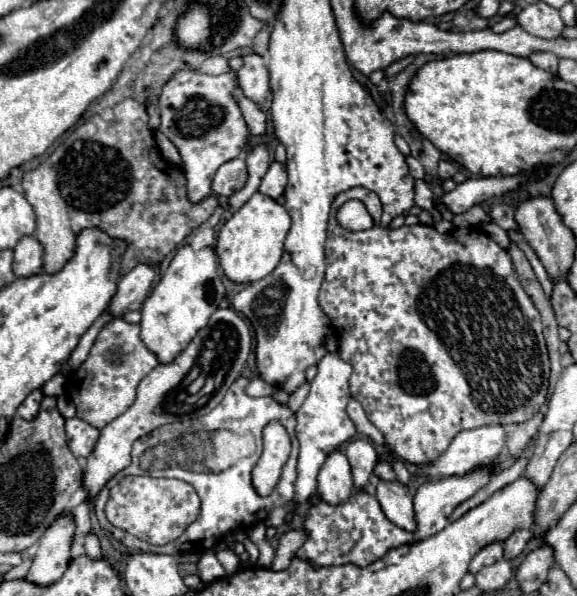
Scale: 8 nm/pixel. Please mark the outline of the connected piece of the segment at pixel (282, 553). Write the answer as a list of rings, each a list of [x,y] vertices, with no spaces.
[[[292,529],[292,531],[286,531],[286,533],[282,535],[282,539],[280,539],[278,549],[276,549],[276,557],[274,557],[272,569],[274,569],[274,571],[286,569],[286,567],[290,565],[292,557],[294,557],[294,553],[302,547],[304,539],[306,539],[306,533],[304,533],[304,531],[294,531],[294,529]]]

